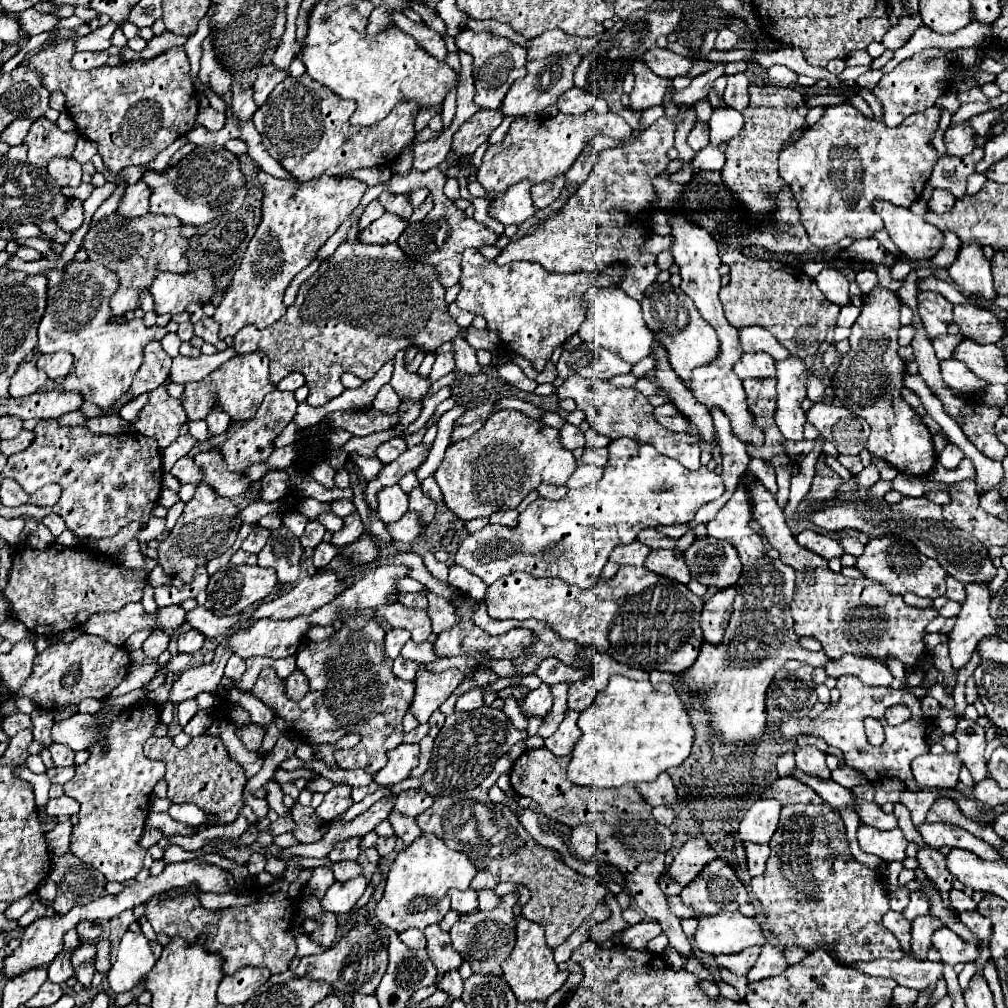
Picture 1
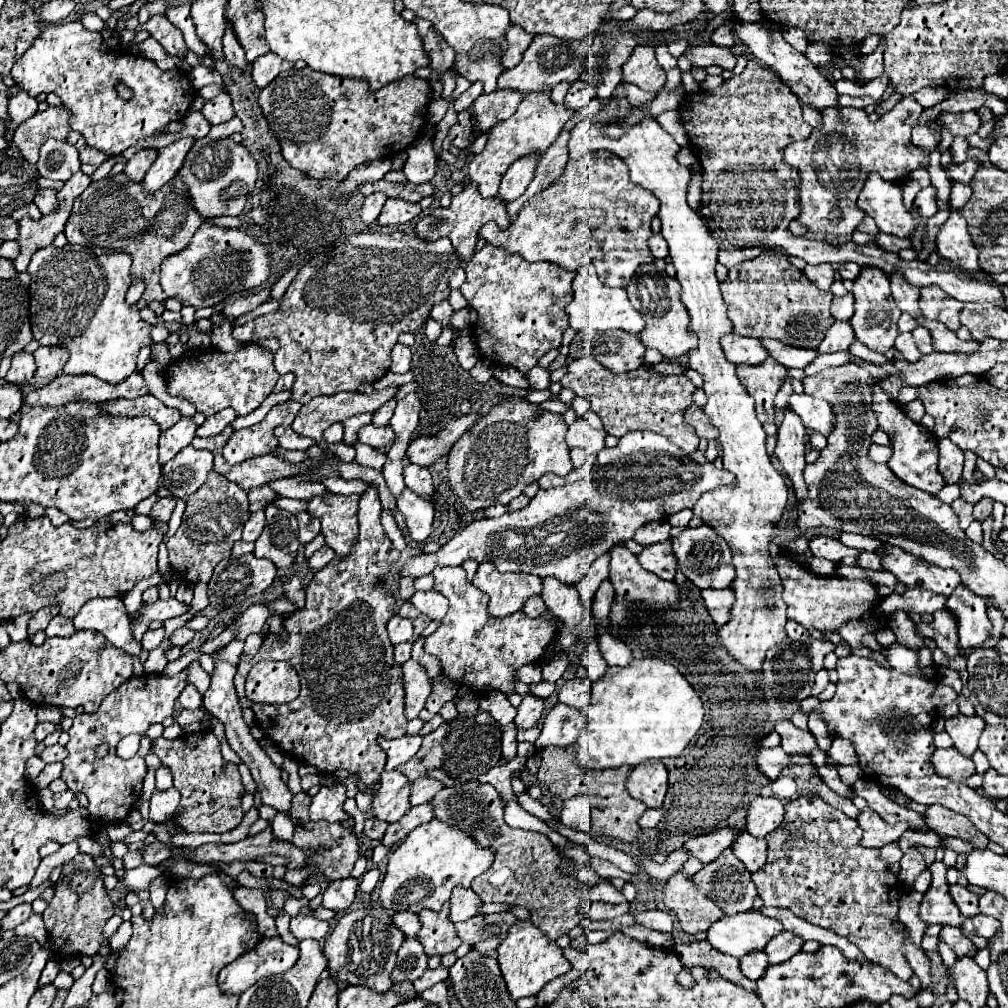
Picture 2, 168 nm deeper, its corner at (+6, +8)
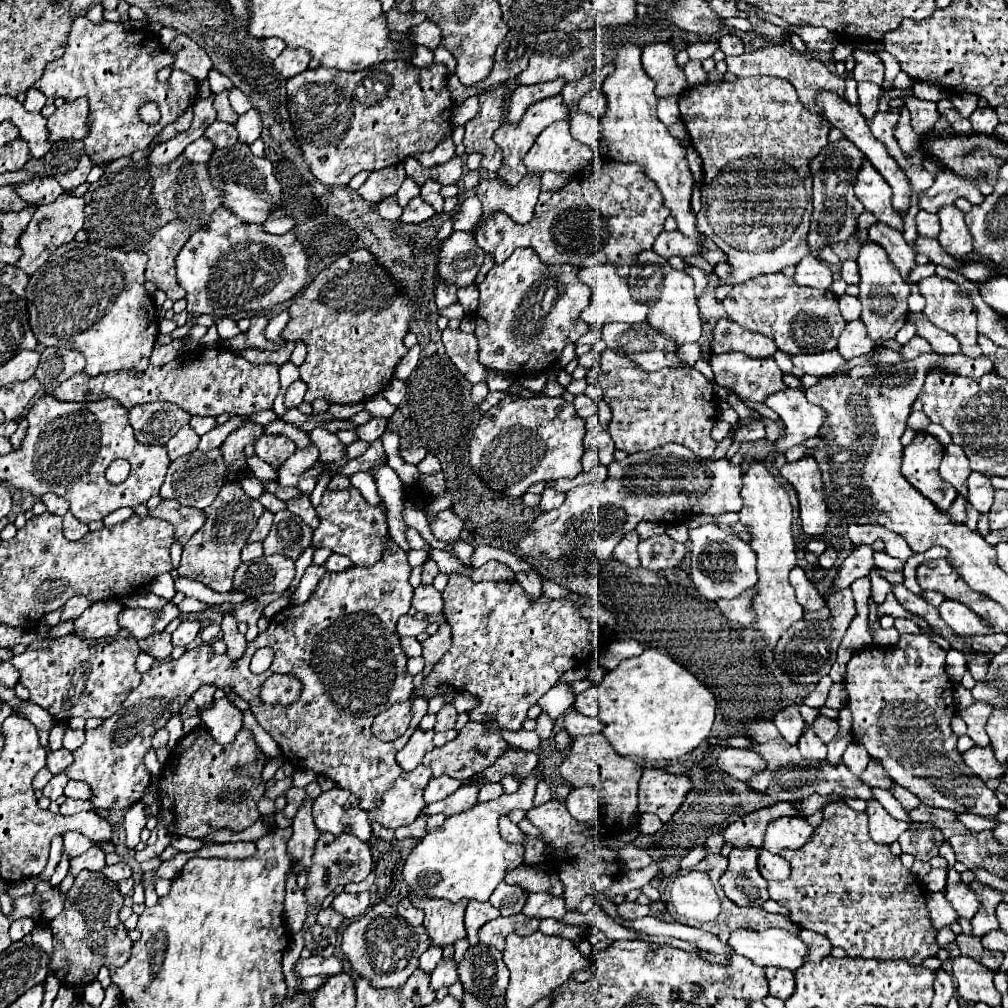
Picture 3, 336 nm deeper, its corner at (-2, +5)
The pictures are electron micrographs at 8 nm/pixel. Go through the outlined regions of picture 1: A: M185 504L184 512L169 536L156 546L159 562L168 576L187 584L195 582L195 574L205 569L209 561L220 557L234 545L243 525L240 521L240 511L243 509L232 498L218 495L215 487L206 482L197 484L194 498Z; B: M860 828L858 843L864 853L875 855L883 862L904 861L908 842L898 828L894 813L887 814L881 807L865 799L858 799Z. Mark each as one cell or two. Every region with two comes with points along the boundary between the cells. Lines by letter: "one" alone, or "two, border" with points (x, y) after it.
A: one
B: two, border (861, 824), (882, 830), (897, 828)

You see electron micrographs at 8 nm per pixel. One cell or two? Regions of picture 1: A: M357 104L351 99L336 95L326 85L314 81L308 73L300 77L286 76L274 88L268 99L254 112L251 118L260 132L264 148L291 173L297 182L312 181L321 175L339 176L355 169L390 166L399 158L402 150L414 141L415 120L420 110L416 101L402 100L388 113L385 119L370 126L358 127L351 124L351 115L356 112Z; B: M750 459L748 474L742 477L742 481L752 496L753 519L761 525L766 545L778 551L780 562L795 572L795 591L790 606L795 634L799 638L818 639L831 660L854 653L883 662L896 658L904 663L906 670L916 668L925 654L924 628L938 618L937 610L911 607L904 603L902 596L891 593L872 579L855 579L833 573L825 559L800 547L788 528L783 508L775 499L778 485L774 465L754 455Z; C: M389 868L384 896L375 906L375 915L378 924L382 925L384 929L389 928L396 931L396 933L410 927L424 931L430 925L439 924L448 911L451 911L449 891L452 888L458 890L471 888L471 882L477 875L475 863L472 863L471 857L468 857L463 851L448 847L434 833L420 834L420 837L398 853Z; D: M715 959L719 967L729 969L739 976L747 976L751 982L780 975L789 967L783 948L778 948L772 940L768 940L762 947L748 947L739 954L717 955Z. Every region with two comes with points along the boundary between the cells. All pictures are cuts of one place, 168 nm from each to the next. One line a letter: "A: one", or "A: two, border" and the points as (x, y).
A: one
B: two, border (748, 474), (754, 475), (774, 497)
C: one
D: two, border (761, 947), (754, 965), (747, 972), (747, 975)

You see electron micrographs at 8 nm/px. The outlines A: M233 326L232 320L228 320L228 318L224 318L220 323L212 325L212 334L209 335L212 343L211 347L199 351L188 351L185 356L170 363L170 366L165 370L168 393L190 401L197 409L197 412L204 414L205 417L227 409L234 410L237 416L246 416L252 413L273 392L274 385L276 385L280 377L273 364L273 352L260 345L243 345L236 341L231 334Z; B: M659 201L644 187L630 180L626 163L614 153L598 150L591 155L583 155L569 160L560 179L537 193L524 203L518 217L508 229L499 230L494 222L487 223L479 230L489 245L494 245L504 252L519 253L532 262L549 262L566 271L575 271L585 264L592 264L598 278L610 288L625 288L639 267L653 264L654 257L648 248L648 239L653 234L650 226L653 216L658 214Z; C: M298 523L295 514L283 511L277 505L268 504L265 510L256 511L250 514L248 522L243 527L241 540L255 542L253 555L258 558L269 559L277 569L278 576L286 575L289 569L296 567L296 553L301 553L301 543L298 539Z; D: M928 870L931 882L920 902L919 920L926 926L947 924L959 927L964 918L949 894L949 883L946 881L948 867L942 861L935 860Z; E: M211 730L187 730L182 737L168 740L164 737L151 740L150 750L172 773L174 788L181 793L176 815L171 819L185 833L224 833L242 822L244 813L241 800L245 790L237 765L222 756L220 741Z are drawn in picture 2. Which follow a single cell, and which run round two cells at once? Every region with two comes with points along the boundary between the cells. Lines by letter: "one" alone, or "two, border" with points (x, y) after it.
A: two, border (243, 345), (233, 351), (222, 351), (214, 346), (211, 347)
B: one
C: two, border (265, 510), (264, 525), (254, 541)
D: one
E: one

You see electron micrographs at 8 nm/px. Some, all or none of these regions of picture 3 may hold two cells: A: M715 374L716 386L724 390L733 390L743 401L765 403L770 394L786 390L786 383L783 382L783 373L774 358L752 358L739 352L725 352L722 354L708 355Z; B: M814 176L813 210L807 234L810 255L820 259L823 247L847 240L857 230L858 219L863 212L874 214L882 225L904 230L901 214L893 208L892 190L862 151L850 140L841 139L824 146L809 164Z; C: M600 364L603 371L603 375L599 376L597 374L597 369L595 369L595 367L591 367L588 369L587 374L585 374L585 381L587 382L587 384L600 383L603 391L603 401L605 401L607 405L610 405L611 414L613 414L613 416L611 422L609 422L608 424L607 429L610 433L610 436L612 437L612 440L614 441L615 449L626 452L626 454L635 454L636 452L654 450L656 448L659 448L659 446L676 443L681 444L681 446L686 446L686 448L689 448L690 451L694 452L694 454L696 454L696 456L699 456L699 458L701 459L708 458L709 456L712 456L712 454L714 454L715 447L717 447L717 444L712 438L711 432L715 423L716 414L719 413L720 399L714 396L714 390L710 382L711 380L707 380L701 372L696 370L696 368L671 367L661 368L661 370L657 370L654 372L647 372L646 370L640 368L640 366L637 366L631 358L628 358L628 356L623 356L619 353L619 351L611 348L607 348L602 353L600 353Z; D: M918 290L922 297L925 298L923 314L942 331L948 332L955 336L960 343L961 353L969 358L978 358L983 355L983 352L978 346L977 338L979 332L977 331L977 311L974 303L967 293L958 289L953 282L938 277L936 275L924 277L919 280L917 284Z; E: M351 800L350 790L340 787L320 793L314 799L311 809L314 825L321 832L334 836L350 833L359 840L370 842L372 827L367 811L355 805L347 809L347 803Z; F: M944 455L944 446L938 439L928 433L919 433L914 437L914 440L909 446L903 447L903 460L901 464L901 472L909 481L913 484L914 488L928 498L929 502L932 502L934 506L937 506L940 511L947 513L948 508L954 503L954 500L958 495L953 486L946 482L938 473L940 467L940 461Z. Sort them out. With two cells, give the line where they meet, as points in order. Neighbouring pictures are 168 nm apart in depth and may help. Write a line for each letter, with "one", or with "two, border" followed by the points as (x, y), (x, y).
A: one
B: two, border (864, 158), (856, 172), (853, 192), (865, 210)
C: one
D: one
E: one
F: one

